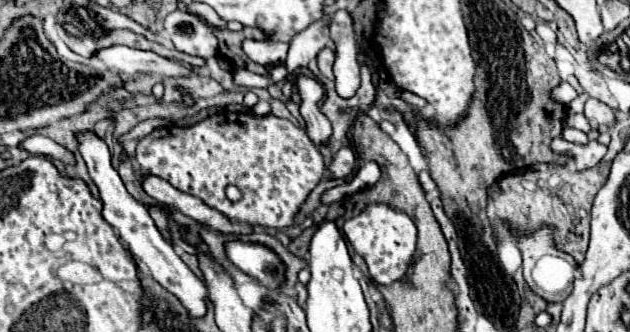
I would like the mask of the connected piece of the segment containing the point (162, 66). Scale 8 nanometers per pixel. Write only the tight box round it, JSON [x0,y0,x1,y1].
[94,45,186,77]

